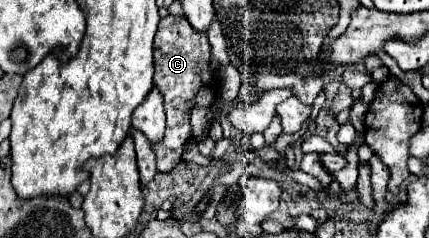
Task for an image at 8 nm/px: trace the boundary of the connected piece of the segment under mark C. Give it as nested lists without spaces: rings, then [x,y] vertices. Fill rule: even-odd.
[[[163,17],[155,35],[155,77],[153,83],[159,87],[163,99],[165,99],[165,111],[167,111],[167,131],[161,143],[153,145],[153,151],[157,155],[157,169],[159,171],[171,171],[179,161],[183,153],[183,145],[187,139],[191,139],[191,125],[189,125],[189,113],[193,107],[203,105],[209,107],[209,101],[215,97],[217,81],[211,79],[209,69],[209,41],[207,33],[197,33],[185,17]]]

